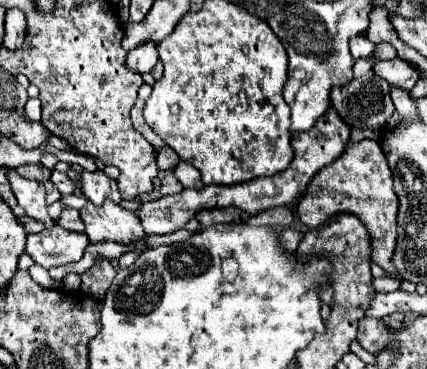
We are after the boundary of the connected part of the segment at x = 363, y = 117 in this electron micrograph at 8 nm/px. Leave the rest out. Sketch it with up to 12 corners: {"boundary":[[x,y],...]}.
{"boundary":[[390,43],[358,59],[330,101],[350,127],[382,129],[394,113],[374,63],[398,57]]}

